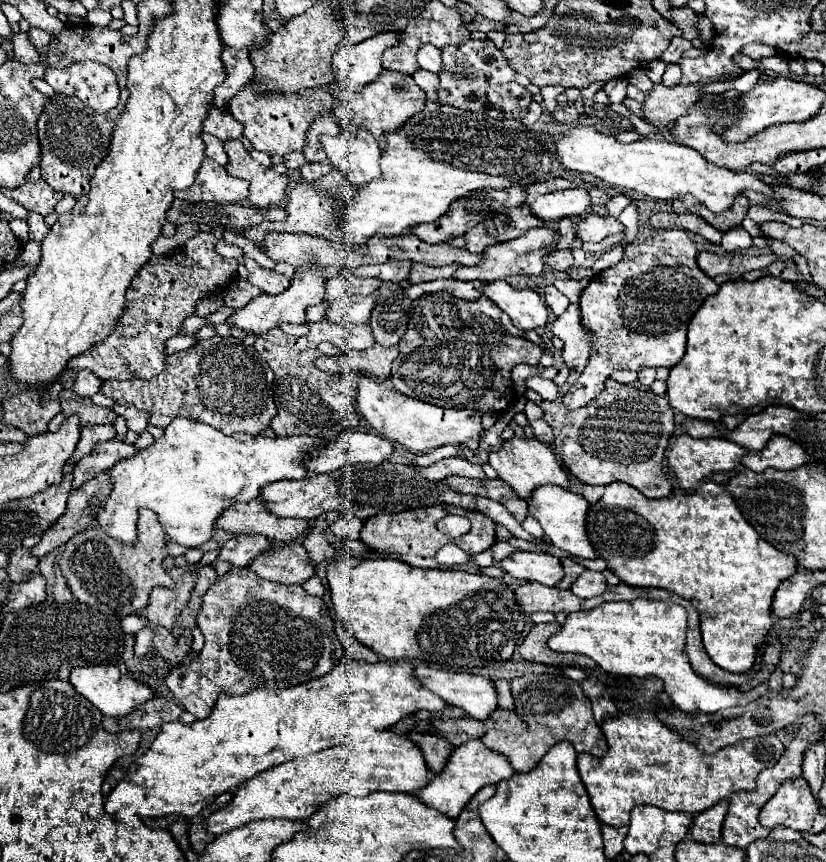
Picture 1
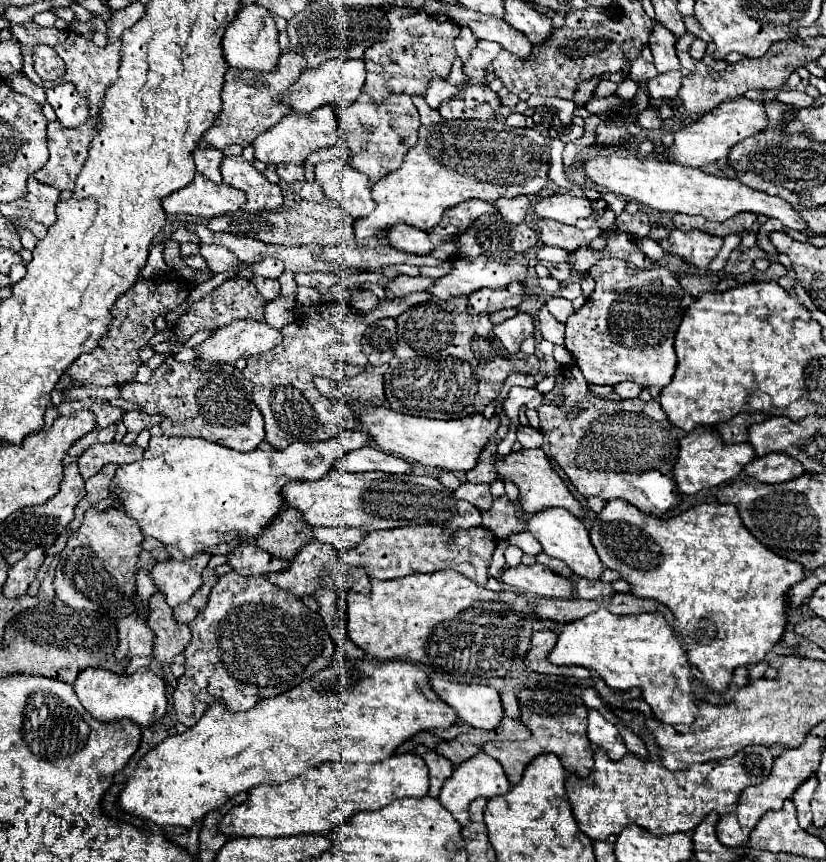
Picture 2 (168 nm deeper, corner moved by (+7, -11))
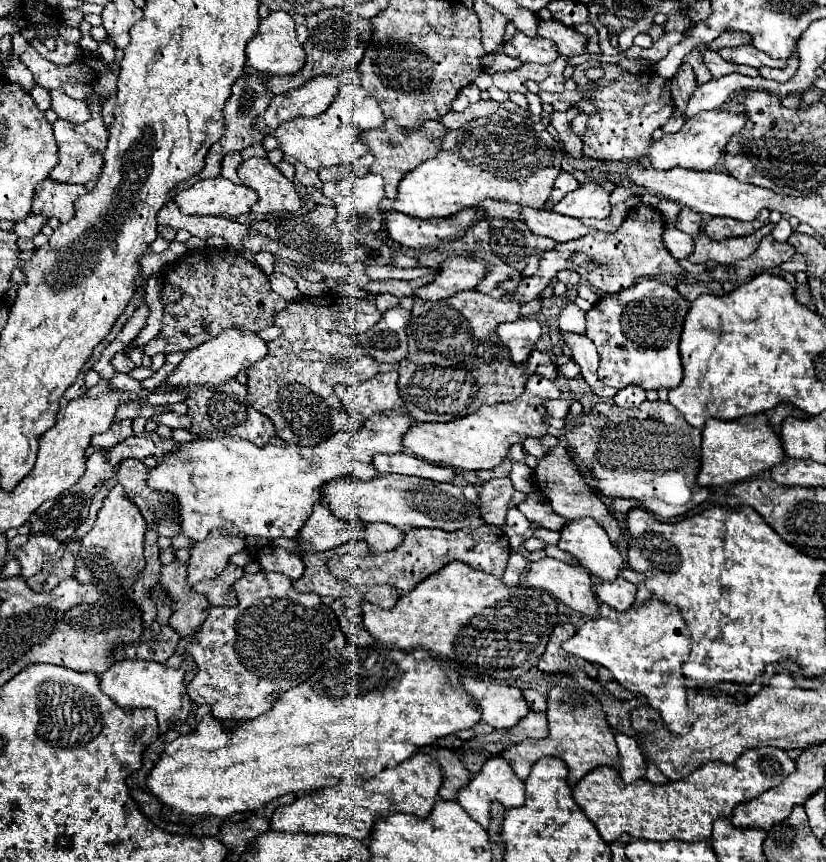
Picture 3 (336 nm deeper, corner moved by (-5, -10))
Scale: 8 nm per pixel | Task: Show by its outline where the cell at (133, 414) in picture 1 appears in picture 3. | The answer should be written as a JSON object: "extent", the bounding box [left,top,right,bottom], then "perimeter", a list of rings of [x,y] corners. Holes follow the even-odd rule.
{"extent":[153,412,191,430],"perimeter":[[[165,412],[165,414],[161,414],[161,416],[155,416],[153,420],[155,420],[157,424],[165,424],[165,426],[169,426],[169,428],[185,428],[185,430],[191,428],[191,418],[189,418],[187,414],[179,416],[179,414],[175,414],[175,412]]]}

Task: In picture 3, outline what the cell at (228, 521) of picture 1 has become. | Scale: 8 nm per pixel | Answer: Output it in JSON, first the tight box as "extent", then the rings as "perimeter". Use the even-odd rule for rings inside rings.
{"extent":[297,504,367,552],"perimeter":[[[315,504],[313,514],[297,536],[301,542],[301,552],[323,552],[349,540],[363,540],[365,526],[367,524],[359,518],[353,518],[353,522],[339,520],[329,508],[325,508],[325,504]]]}

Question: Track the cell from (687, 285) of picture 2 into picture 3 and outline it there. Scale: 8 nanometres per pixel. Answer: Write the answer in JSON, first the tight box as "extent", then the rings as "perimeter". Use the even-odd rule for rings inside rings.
{"extent":[677,282,713,302],"perimeter":[[[693,282],[693,284],[677,284],[677,292],[687,300],[687,302],[693,302],[697,296],[705,294],[705,292],[713,292],[711,290],[711,284],[709,282]]]}

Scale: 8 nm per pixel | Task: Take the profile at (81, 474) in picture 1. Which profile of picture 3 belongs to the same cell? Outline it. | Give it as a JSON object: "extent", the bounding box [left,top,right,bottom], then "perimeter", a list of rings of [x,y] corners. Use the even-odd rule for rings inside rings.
{"extent":[109,432,177,468],"perimeter":[[[143,432],[139,436],[125,438],[121,444],[109,450],[109,460],[111,462],[121,462],[125,458],[139,458],[143,464],[149,468],[157,466],[163,462],[163,458],[177,448],[177,444],[169,438],[163,440],[157,432]]]}

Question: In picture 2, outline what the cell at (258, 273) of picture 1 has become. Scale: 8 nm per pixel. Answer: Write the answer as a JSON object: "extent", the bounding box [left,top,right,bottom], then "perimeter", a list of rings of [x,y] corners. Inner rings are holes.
{"extent":[251,277,281,301],"perimeter":[[[253,277],[251,279],[253,285],[257,287],[257,291],[261,293],[261,297],[265,301],[273,301],[281,291],[279,291],[279,283],[277,279],[263,279],[263,277]]]}

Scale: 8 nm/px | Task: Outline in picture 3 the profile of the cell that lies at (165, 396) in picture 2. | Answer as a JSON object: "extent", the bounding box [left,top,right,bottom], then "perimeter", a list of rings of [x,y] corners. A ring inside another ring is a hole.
{"extent":[181,380,275,446],"perimeter":[[[229,380],[223,386],[189,386],[181,388],[187,392],[185,404],[189,406],[189,416],[191,416],[191,430],[193,434],[201,438],[225,438],[225,436],[239,436],[255,446],[265,446],[273,436],[275,436],[275,426],[273,422],[259,414],[255,408],[245,402],[247,386],[239,384],[237,380]]]}

